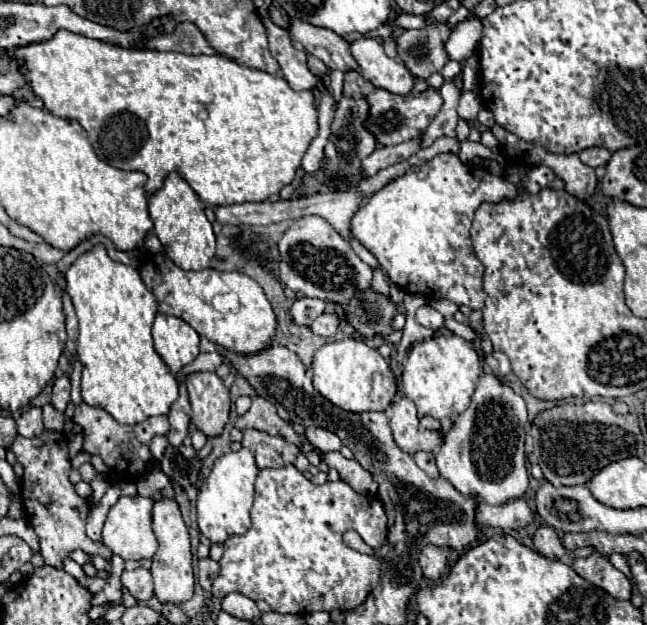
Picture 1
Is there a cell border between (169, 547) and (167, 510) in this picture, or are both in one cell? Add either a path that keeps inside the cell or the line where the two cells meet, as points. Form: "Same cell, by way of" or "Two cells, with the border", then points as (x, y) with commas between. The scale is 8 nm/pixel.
Same cell, by way of (158, 518)

